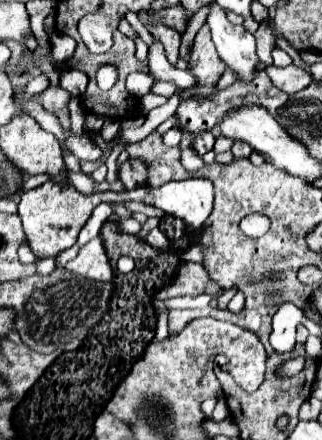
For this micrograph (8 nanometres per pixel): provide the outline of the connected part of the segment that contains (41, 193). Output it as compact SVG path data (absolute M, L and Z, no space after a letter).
M44 182L42 186L28 190L22 194L22 200L18 204L18 214L22 218L26 242L36 258L56 258L62 250L68 250L74 246L78 232L90 218L92 210L100 202L122 202L122 194L116 192L98 192L98 194L82 194L74 186L58 186L54 182Z

